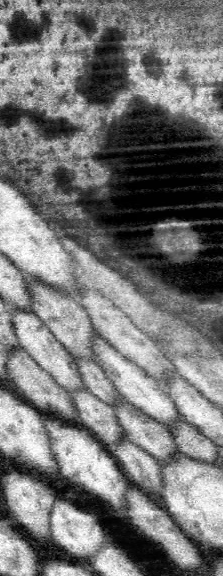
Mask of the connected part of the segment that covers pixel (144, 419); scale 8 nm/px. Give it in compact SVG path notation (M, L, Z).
M118 396L114 407L117 422L129 441L147 451L157 460L169 460L174 453L179 453L177 444L165 424L161 424L149 415L137 410L129 401Z

